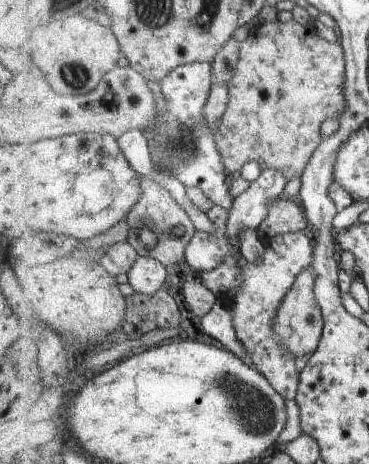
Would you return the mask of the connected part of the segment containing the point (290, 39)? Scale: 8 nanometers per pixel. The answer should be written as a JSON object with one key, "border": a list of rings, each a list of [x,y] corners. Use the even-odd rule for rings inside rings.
{"border":[[[290,21],[289,23],[283,22],[269,22],[259,24],[249,33],[249,36],[240,44],[240,60],[235,77],[229,82],[228,88],[230,91],[230,100],[228,108],[225,114],[221,116],[221,123],[218,129],[214,132],[216,144],[218,150],[221,152],[224,164],[228,173],[241,170],[247,162],[258,163],[263,169],[277,169],[282,171],[289,181],[295,179],[301,179],[304,174],[305,168],[308,166],[308,161],[312,158],[315,150],[320,146],[321,141],[321,124],[332,116],[336,116],[337,119],[344,113],[347,106],[347,99],[344,98],[345,94],[345,73],[347,67],[344,62],[344,48],[339,42],[330,42],[321,38],[317,32],[310,26],[301,26],[299,22]],[[243,96],[253,96],[253,102],[245,102],[243,106]]]}

